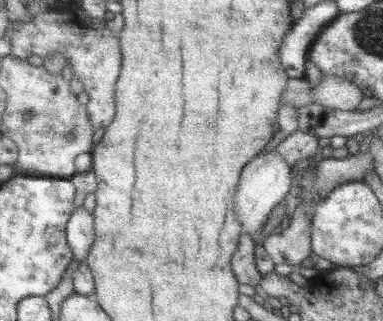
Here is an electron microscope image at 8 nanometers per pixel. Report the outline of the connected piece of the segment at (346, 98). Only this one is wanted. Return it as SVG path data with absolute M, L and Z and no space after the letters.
M322 75L322 80L311 86L314 104L325 105L332 109L344 111L355 110L365 95L353 83L334 77Z

